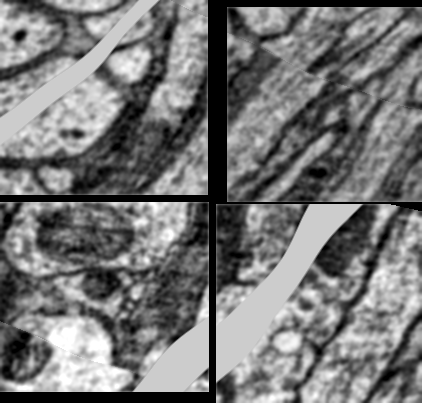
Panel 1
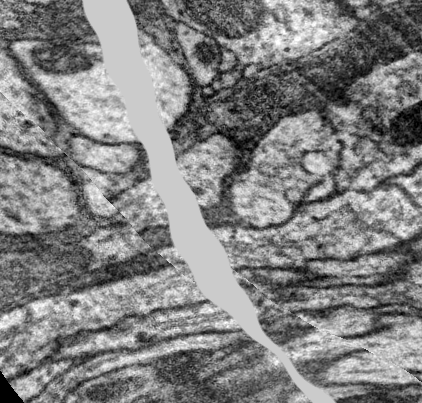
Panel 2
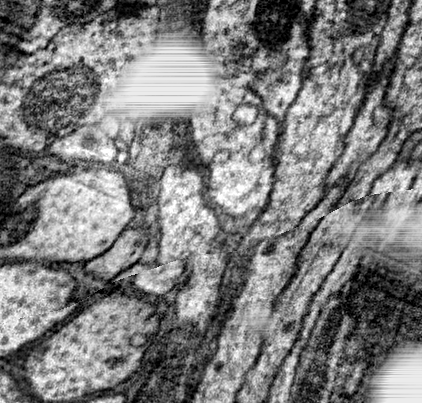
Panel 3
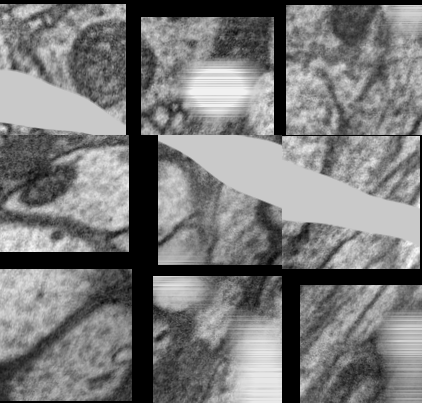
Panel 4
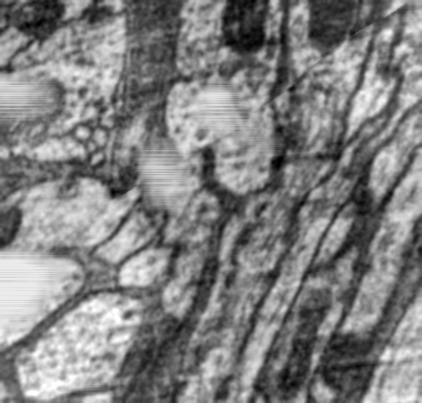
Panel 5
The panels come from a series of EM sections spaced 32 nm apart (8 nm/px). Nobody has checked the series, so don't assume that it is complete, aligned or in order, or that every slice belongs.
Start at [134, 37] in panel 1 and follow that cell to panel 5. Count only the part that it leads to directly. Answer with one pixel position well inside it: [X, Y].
[137, 231]

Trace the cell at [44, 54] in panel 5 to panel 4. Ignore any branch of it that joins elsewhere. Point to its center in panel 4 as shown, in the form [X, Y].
[155, 50]

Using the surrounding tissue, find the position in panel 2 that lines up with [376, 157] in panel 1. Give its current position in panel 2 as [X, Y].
[241, 377]

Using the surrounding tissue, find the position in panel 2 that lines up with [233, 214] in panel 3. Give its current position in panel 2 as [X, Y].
[237, 210]

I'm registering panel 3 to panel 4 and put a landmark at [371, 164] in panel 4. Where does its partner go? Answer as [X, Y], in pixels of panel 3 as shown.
[321, 168]

